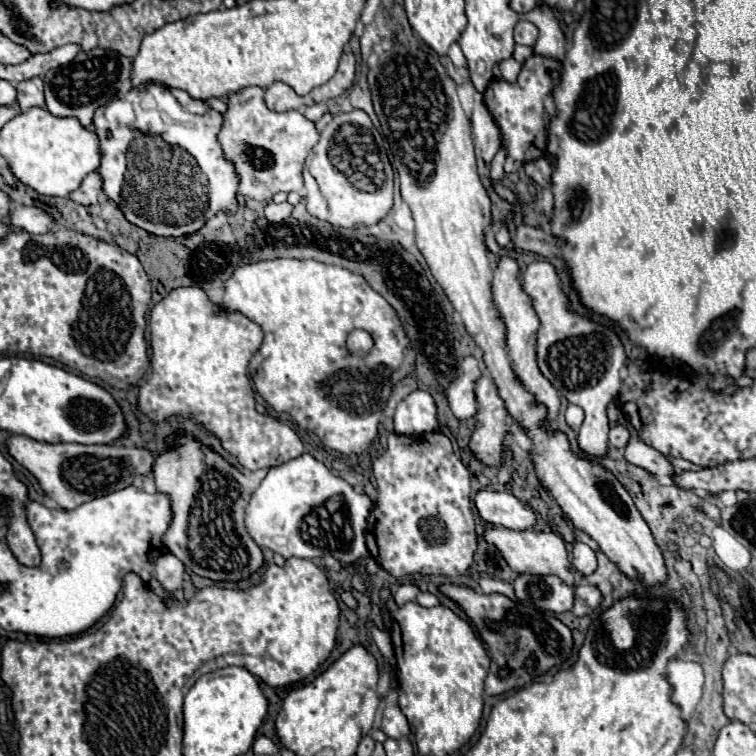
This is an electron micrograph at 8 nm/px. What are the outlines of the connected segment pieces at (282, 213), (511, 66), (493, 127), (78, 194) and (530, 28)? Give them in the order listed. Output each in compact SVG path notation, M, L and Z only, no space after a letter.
M269 202L269 204L265 206L265 216L267 216L267 220L271 220L271 222L283 222L285 218L291 216L291 210L293 210L293 206L291 206L289 202L283 202L283 204Z
M509 58L509 60L503 60L503 62L499 64L499 70L501 70L503 80L515 82L517 76L519 76L519 72L521 72L521 64L519 64L515 58Z
M475 92L475 106L473 106L473 134L475 134L475 146L479 148L479 154L485 162L491 162L495 152L501 146L501 130L493 116L489 114L483 96Z
M93 172L91 176L87 176L87 180L71 194L71 198L83 206L89 206L89 204L97 204L99 202L99 196L103 194L103 178L101 174Z
M517 22L515 26L515 42L525 46L535 46L537 42L537 28L531 22Z

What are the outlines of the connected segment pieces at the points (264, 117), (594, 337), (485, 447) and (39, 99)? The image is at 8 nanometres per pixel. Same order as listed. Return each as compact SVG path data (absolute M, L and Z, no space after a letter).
M249 86L229 94L227 112L217 134L223 158L233 164L239 174L237 192L251 200L271 200L277 192L303 190L303 164L311 148L319 140L319 132L311 120L297 110L273 112L265 106L263 88Z
M547 260L531 262L523 272L523 288L533 298L533 308L541 320L537 332L537 360L543 376L571 402L585 410L585 420L579 428L579 446L587 454L607 454L607 404L615 400L621 388L619 370L625 364L625 348L617 334L617 326L599 324L569 308L569 300L561 290L557 270Z
M483 366L483 376L479 378L477 386L477 428L471 436L471 450L477 456L477 460L485 462L487 466L499 466L503 458L503 438L515 424L513 418L507 414L503 400L499 398L499 392L491 378L487 376L487 370Z
M31 78L31 80L23 80L17 84L17 102L21 106L21 110L29 110L33 106L43 108L45 106L45 98L43 98L43 80L41 78Z

